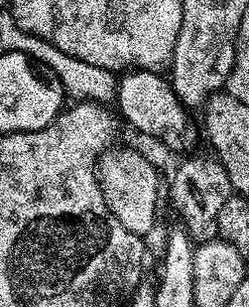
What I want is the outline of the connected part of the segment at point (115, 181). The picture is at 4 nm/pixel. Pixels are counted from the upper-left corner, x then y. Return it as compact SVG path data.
M119 147L105 151L98 160L100 188L106 197L106 205L110 205L110 213L114 213L130 233L142 237L158 221L156 206L160 203L160 175L142 152Z

